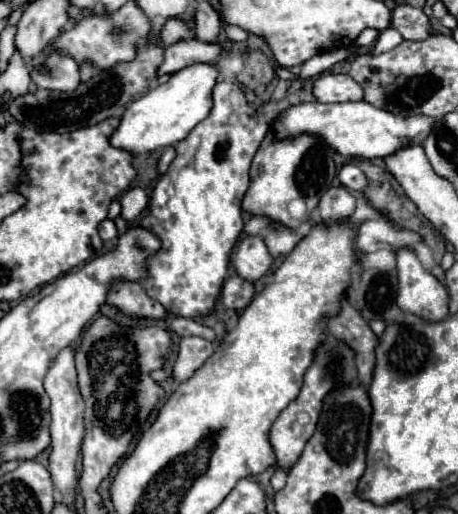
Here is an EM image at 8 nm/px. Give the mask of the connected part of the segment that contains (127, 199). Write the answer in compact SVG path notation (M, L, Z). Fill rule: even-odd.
M131 188L127 190L123 196L121 196L121 218L127 222L127 224L133 224L147 208L149 204L149 198L147 198L147 192L143 188Z

